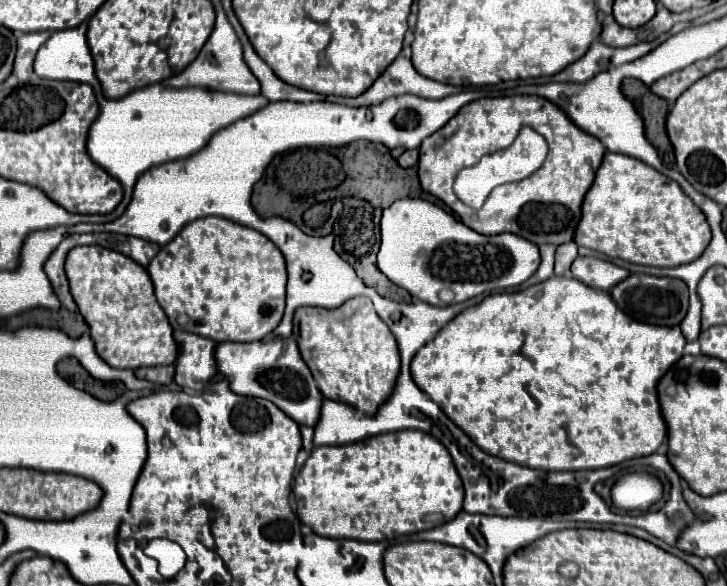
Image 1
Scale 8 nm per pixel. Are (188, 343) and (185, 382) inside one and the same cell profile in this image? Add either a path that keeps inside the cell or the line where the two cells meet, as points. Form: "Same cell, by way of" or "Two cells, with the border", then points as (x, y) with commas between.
Same cell, by way of (196, 353), (187, 376)

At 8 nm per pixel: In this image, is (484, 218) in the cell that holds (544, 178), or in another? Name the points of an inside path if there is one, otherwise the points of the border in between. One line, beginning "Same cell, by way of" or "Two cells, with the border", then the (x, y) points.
Same cell, by way of (484, 217)

